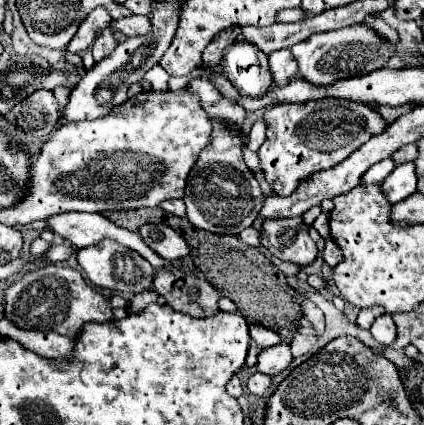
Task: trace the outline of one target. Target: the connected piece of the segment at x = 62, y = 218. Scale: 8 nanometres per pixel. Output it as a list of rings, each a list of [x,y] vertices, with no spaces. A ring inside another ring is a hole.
[[[88,212],[56,214],[56,216],[48,218],[48,228],[52,232],[60,234],[62,238],[70,240],[70,244],[76,248],[86,248],[86,246],[98,244],[104,238],[112,238],[112,240],[118,240],[120,244],[124,244],[126,248],[138,252],[154,268],[180,266],[180,260],[176,260],[176,262],[162,260],[158,254],[154,254],[154,252],[150,252],[150,248],[146,248],[140,234],[116,226],[108,218],[104,218],[102,214],[88,214]]]

